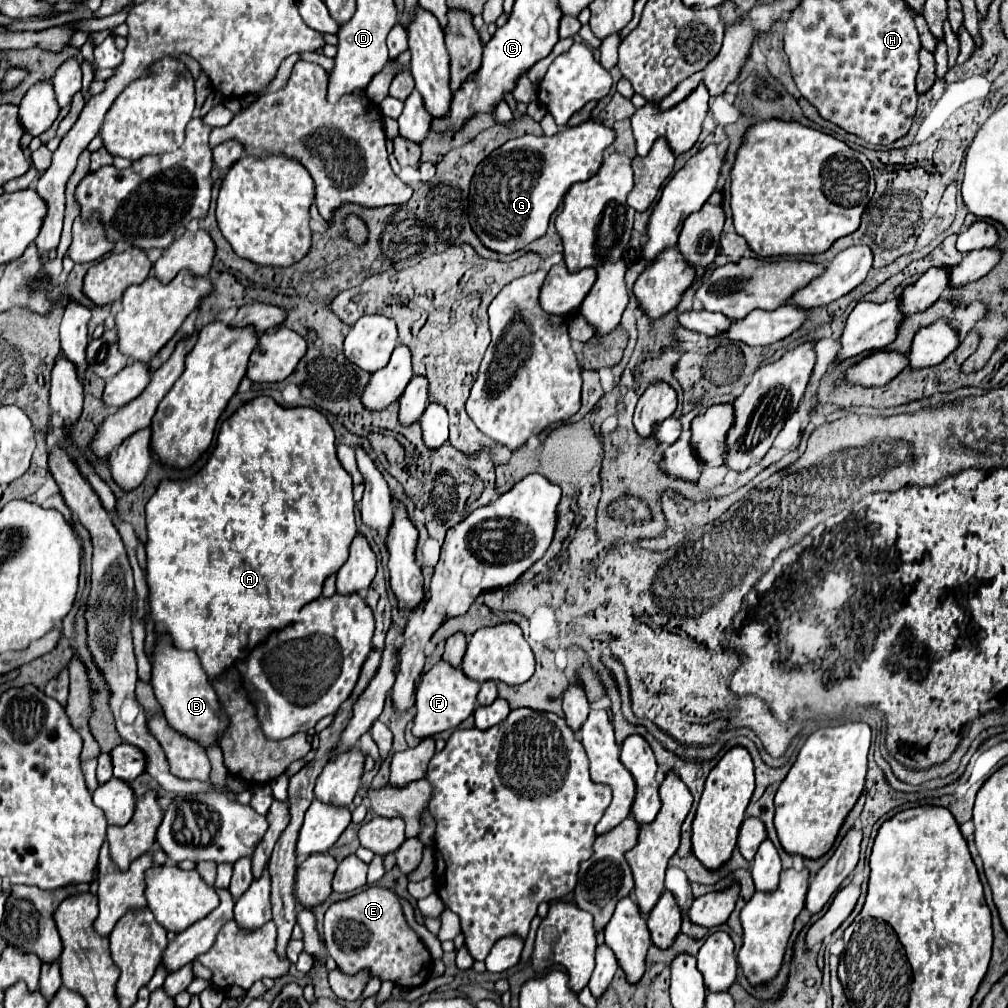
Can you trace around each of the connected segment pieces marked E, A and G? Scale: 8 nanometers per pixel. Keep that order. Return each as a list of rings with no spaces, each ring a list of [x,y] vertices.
[[[373,885],[345,901],[333,903],[325,913],[323,939],[343,973],[371,969],[383,981],[391,979],[403,987],[419,987],[431,975],[431,955],[417,933],[405,923],[399,899],[389,889]]]
[[[257,397],[253,401],[243,403],[227,421],[223,421],[217,445],[207,459],[207,463],[193,473],[189,479],[173,481],[163,479],[149,499],[147,507],[147,583],[151,593],[151,619],[155,621],[157,633],[169,633],[175,647],[179,649],[193,649],[197,651],[203,669],[207,671],[209,679],[215,679],[223,667],[231,667],[235,659],[245,659],[247,651],[261,643],[271,631],[293,623],[305,603],[321,595],[323,581],[337,573],[339,567],[347,561],[347,549],[351,539],[357,533],[355,527],[355,501],[353,501],[353,481],[351,475],[341,467],[335,449],[335,433],[325,415],[311,407],[279,407],[269,397]]]
[[[587,119],[577,127],[565,127],[553,137],[523,135],[487,155],[471,181],[469,223],[485,247],[497,253],[513,253],[545,235],[551,213],[577,181],[587,181],[597,173],[603,151],[615,141],[615,129],[597,119]]]

